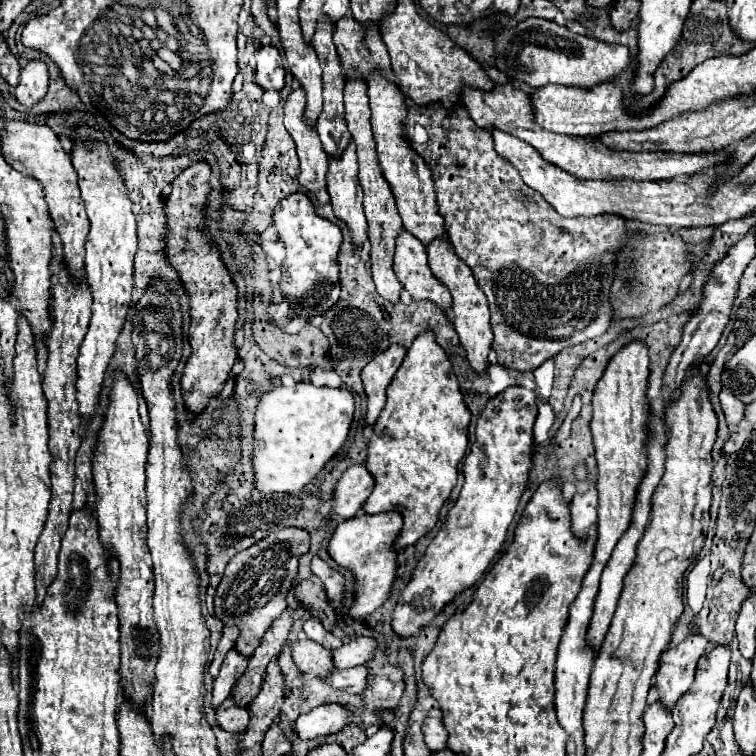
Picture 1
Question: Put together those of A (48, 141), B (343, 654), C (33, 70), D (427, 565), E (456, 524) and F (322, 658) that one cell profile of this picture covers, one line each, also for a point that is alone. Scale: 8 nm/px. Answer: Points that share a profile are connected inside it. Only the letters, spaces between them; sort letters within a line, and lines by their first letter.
A
B
C
D E
F

